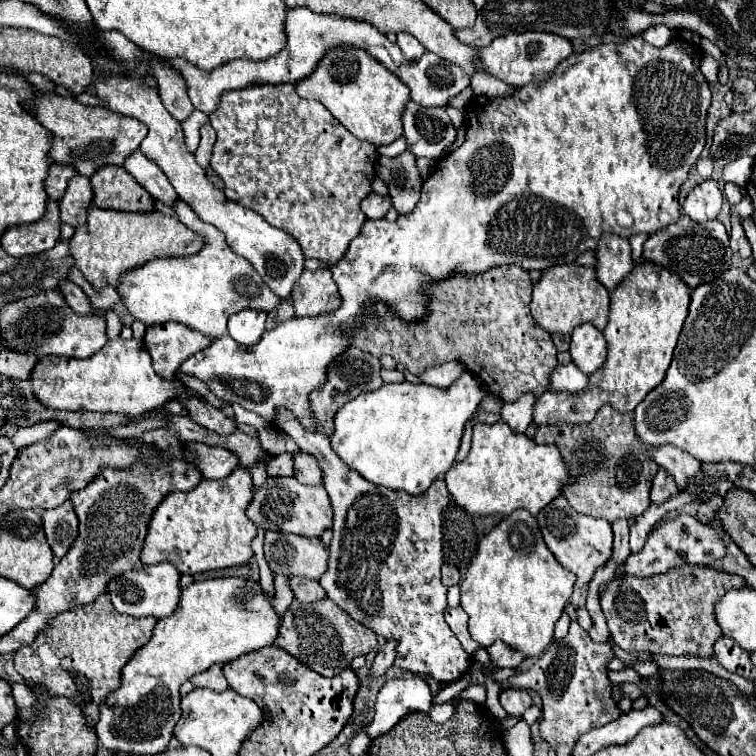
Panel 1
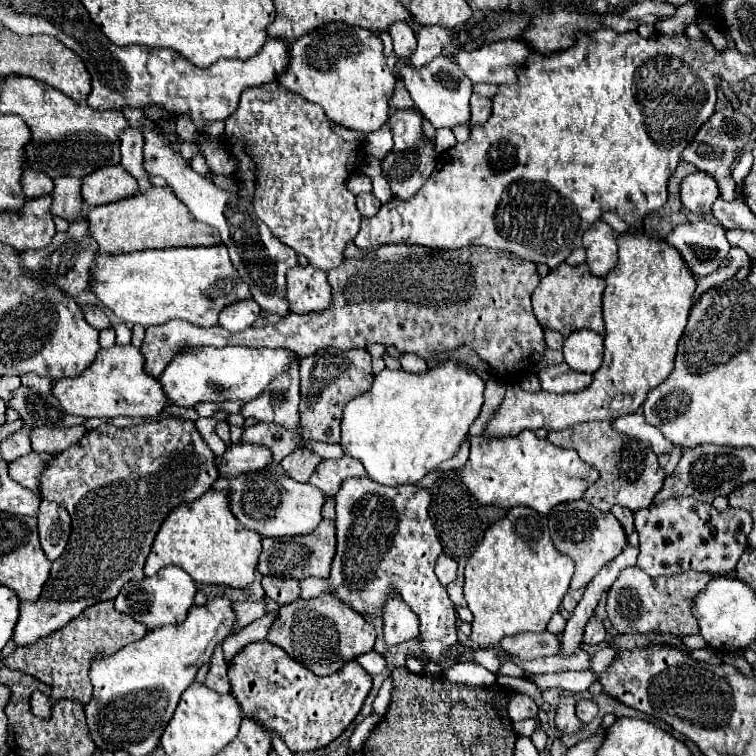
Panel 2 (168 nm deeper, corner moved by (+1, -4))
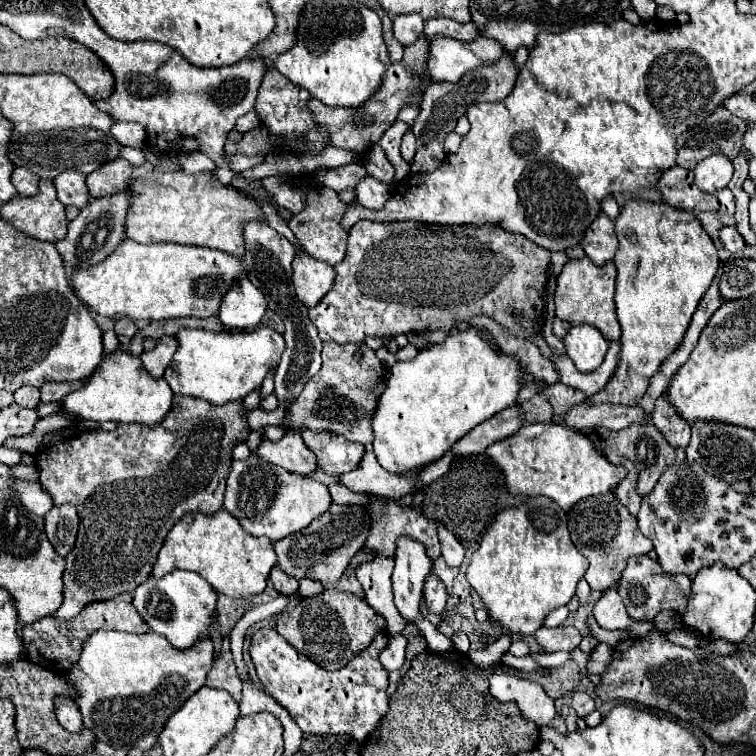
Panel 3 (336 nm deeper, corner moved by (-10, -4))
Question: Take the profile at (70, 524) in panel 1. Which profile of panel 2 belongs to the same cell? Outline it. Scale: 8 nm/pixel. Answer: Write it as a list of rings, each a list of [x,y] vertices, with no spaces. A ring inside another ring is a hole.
[[[42,500],[38,512],[38,534],[48,560],[56,560],[64,552],[70,536],[70,516],[66,508],[56,502]]]

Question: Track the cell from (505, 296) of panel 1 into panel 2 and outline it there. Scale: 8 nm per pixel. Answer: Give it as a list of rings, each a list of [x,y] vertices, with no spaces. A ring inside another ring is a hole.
[[[354,240],[348,242],[344,250],[342,264],[330,268],[328,282],[332,286],[332,304],[322,312],[310,314],[288,314],[274,326],[264,328],[246,328],[242,332],[228,332],[222,326],[200,328],[184,320],[172,320],[162,326],[150,326],[146,330],[144,344],[140,348],[144,356],[144,372],[150,376],[160,376],[168,360],[180,348],[186,346],[268,346],[268,348],[286,348],[298,358],[310,356],[322,348],[366,348],[366,344],[378,342],[384,346],[394,344],[400,352],[414,352],[424,360],[432,360],[436,352],[454,350],[460,344],[472,346],[482,360],[486,360],[501,380],[520,378],[526,375],[530,358],[546,350],[544,328],[536,320],[530,304],[530,296],[536,290],[540,276],[536,264],[530,260],[520,260],[512,252],[494,250],[486,246],[468,246],[468,248],[428,248],[408,242],[382,244],[378,248],[356,248]]]

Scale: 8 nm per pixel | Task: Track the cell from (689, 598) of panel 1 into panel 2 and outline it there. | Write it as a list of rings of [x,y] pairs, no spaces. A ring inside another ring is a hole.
[[[628,566],[620,572],[618,580],[608,590],[608,604],[606,612],[612,626],[620,634],[634,634],[634,632],[670,632],[676,636],[696,632],[696,618],[692,616],[692,596],[708,584],[712,574],[704,572],[684,572],[668,578],[650,578],[646,572],[640,572],[638,566]]]

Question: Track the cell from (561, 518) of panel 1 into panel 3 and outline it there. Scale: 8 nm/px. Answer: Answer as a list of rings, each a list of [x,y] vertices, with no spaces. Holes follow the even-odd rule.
[[[611,494],[591,496],[577,502],[567,512],[567,518],[569,518],[569,532],[573,544],[589,560],[589,570],[585,572],[585,580],[593,590],[603,592],[605,588],[617,584],[621,572],[625,570],[627,560],[637,554],[647,554],[653,548],[651,540],[639,532],[637,518],[633,518],[629,510]]]

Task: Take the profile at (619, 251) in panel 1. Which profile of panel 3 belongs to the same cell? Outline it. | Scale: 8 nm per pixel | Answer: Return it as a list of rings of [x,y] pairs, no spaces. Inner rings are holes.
[[[601,212],[597,216],[597,220],[589,226],[589,230],[585,232],[585,238],[581,242],[583,250],[587,252],[587,256],[603,266],[607,262],[613,260],[615,252],[617,252],[617,236],[615,236],[615,222]]]

